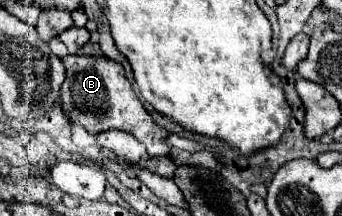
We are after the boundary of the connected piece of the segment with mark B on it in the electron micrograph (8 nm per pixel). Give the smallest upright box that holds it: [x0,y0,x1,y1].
[61,55,169,157]

